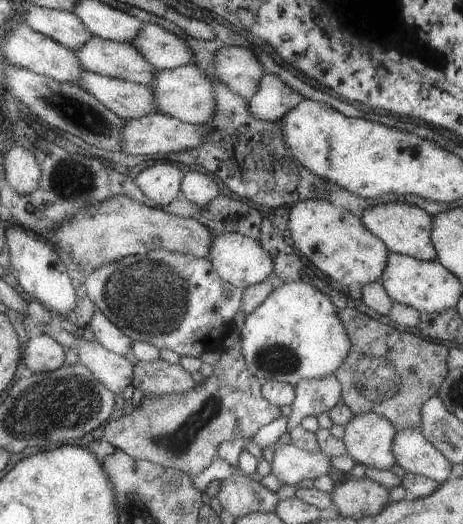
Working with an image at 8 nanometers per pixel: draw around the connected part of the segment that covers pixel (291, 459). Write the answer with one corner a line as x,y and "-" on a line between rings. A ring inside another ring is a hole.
278,441
273,444
275,454
271,462
271,473
277,475
287,485
296,485
303,479
315,479
327,474
331,463
329,457
321,451
309,453
292,443
283,445

